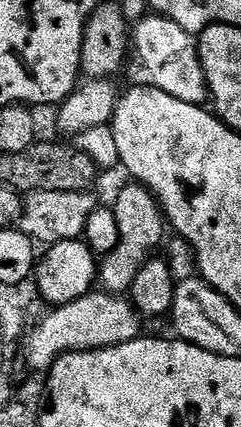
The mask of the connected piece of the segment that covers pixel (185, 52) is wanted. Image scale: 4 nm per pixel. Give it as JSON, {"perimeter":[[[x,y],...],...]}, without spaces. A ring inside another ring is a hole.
{"perimeter":[[[148,16],[138,23],[133,34],[133,50],[143,61],[147,69],[150,85],[161,92],[169,92],[169,96],[177,96],[177,100],[185,100],[185,104],[203,106],[208,101],[207,77],[199,59],[199,43],[196,35],[185,32],[181,24],[171,18]]]}

